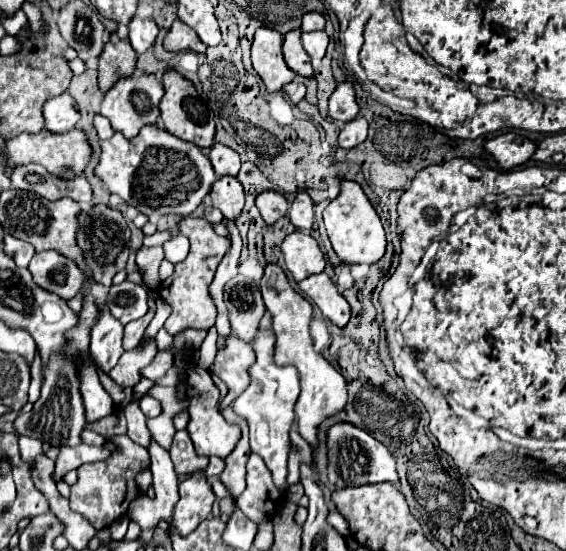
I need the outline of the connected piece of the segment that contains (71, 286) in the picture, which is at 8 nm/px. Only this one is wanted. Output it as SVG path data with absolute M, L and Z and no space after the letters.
M37 252L29 262L29 272L37 286L63 300L73 298L83 284L83 272L75 268L75 262L57 252Z

